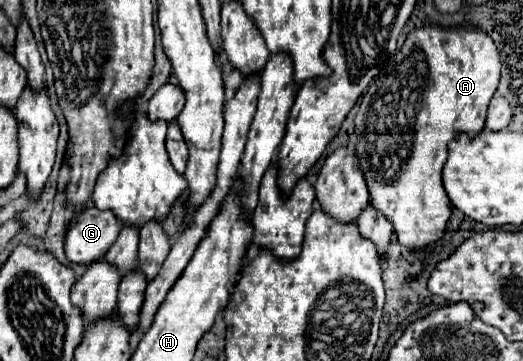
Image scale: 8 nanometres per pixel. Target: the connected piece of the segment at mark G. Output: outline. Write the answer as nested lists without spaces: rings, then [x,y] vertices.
[[[86,208],[76,214],[66,232],[66,258],[76,264],[90,264],[92,260],[100,260],[106,256],[108,248],[116,242],[122,224],[112,216],[112,212],[102,212],[98,208]]]

